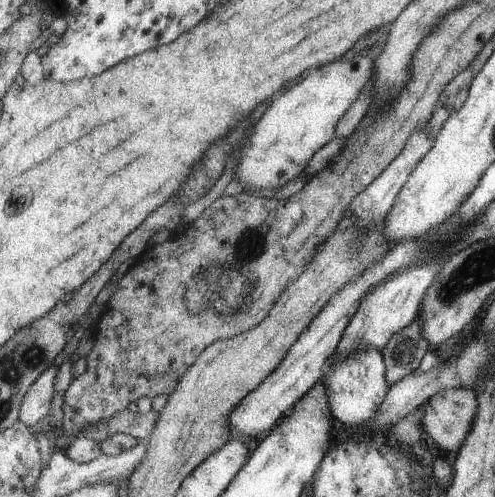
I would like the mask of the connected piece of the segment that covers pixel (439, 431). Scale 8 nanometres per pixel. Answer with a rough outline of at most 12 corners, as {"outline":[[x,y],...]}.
{"outline":[[446,388],[420,407],[422,429],[456,453],[478,409],[474,389]]}

